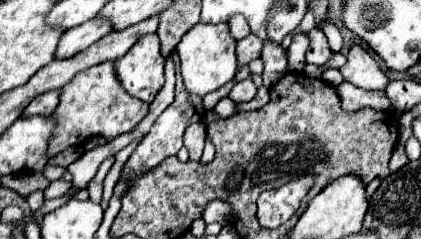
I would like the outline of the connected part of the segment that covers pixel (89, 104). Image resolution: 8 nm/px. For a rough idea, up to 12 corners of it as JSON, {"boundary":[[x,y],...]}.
{"boundary":[[113,62],[79,72],[51,114],[51,158],[93,136],[113,140],[145,118]]}

